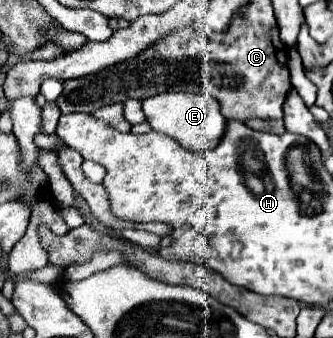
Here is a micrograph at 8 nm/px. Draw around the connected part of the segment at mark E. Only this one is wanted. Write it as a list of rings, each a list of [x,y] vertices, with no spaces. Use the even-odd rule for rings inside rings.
[[[162,93],[150,99],[144,99],[144,115],[154,131],[176,139],[184,149],[196,153],[214,151],[220,139],[226,133],[226,117],[220,111],[220,103],[204,93]]]

